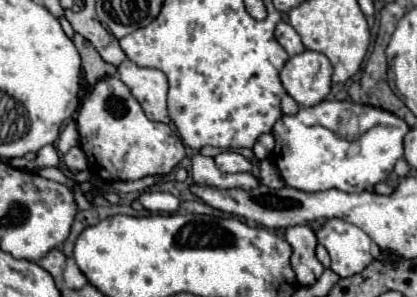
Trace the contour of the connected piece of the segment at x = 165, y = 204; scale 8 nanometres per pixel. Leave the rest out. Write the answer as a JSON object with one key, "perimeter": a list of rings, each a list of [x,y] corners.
{"perimeter":[[[144,191],[138,201],[148,209],[148,211],[160,211],[160,213],[174,213],[180,205],[180,201],[164,191]]]}

